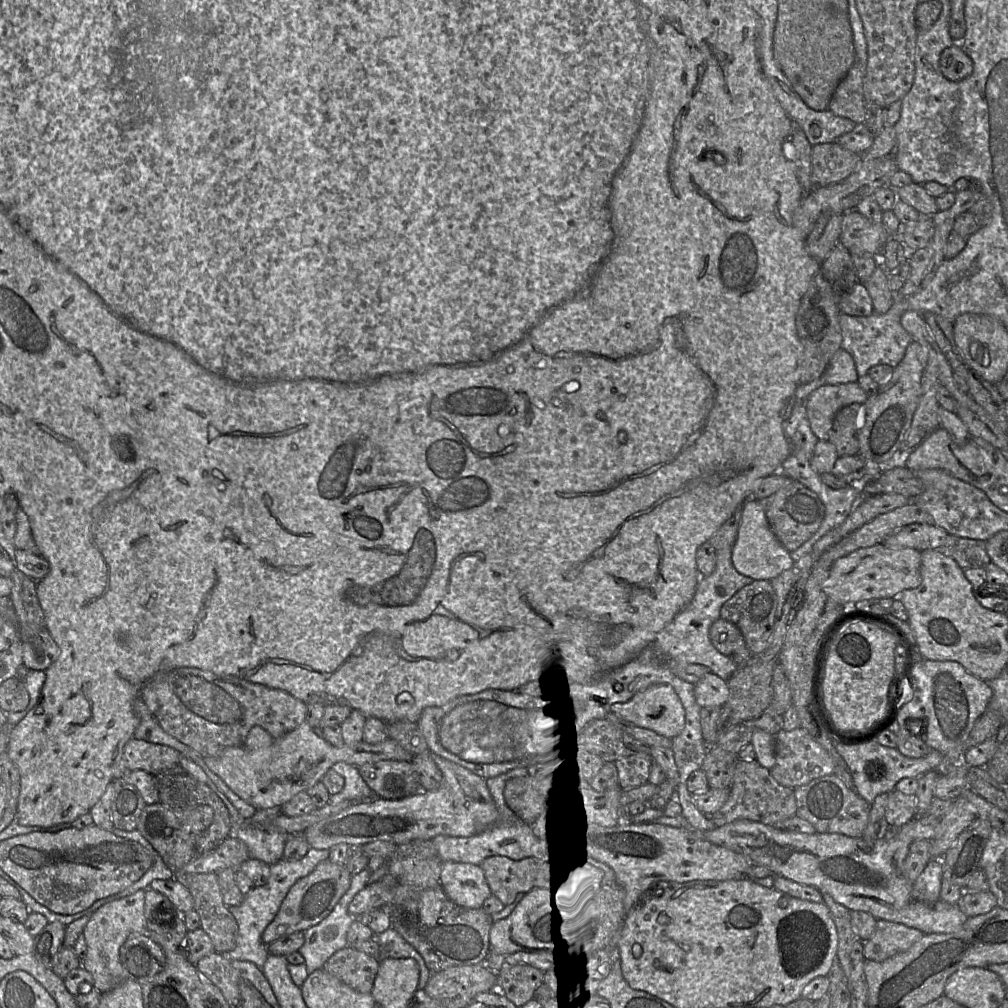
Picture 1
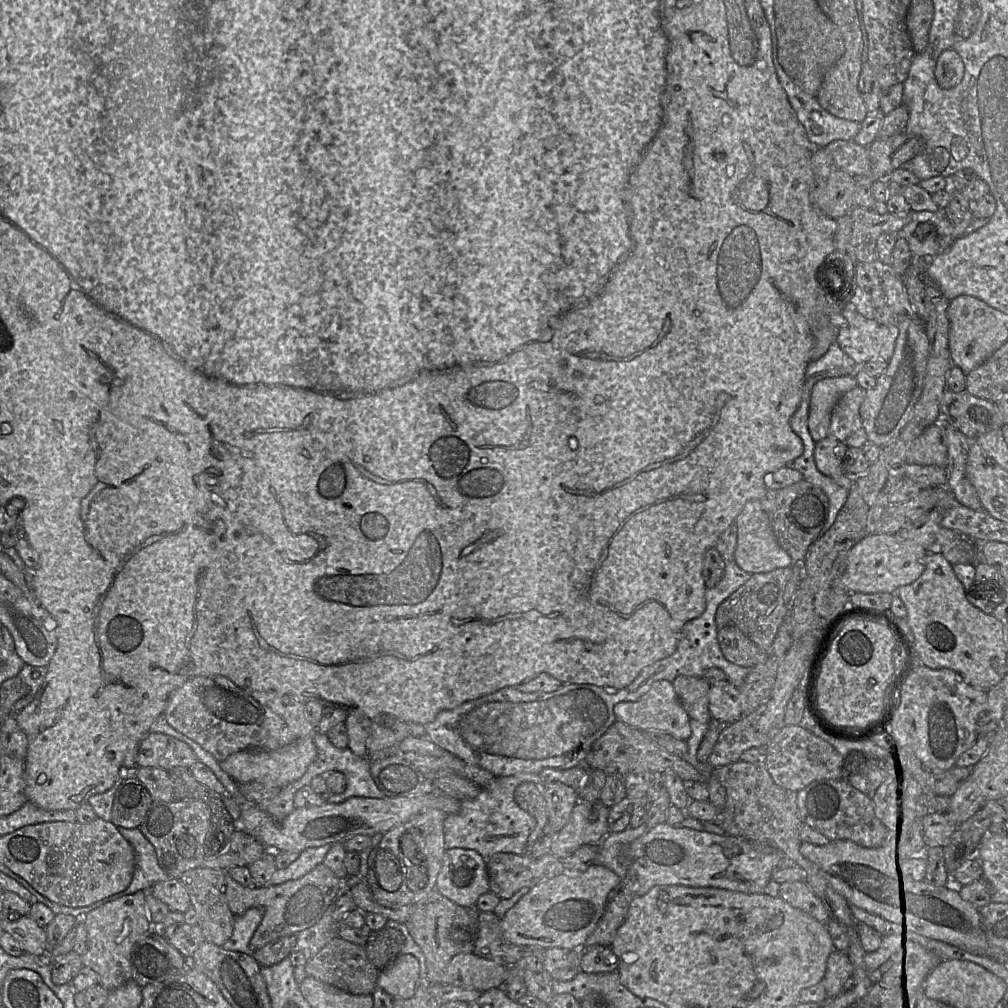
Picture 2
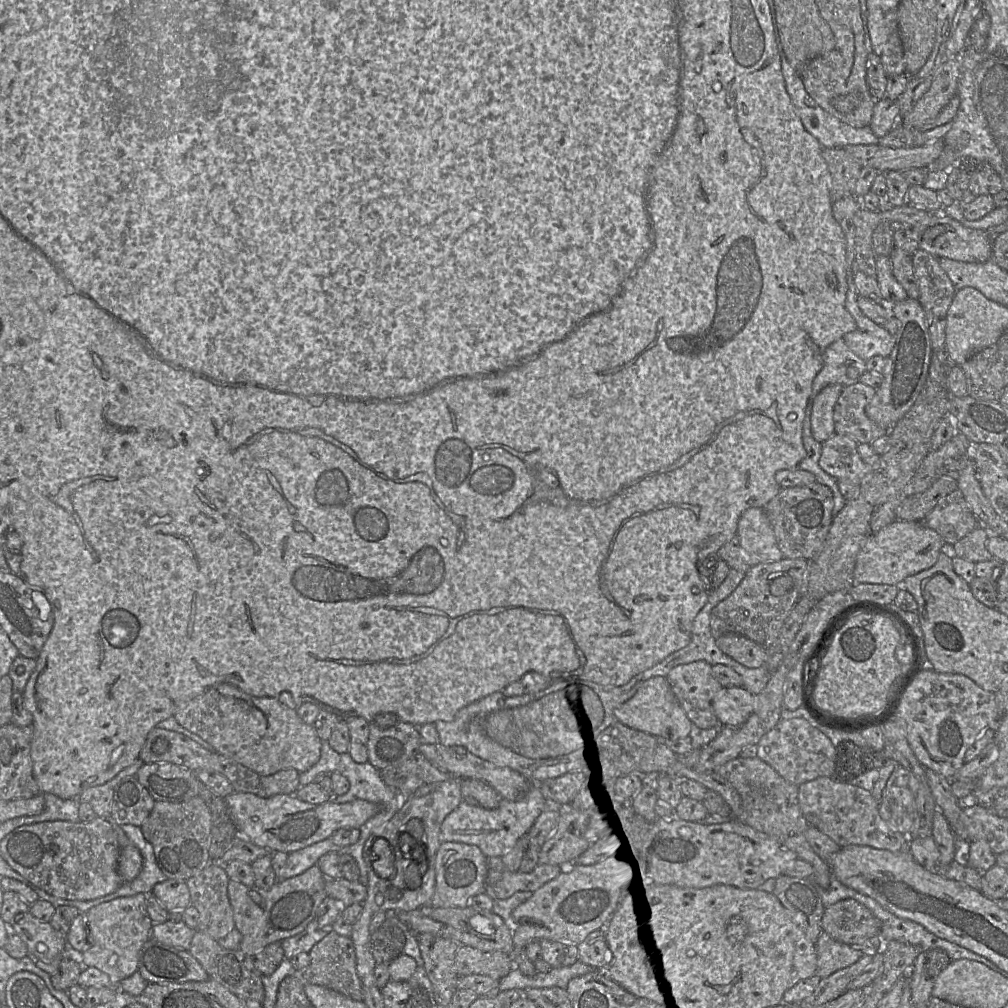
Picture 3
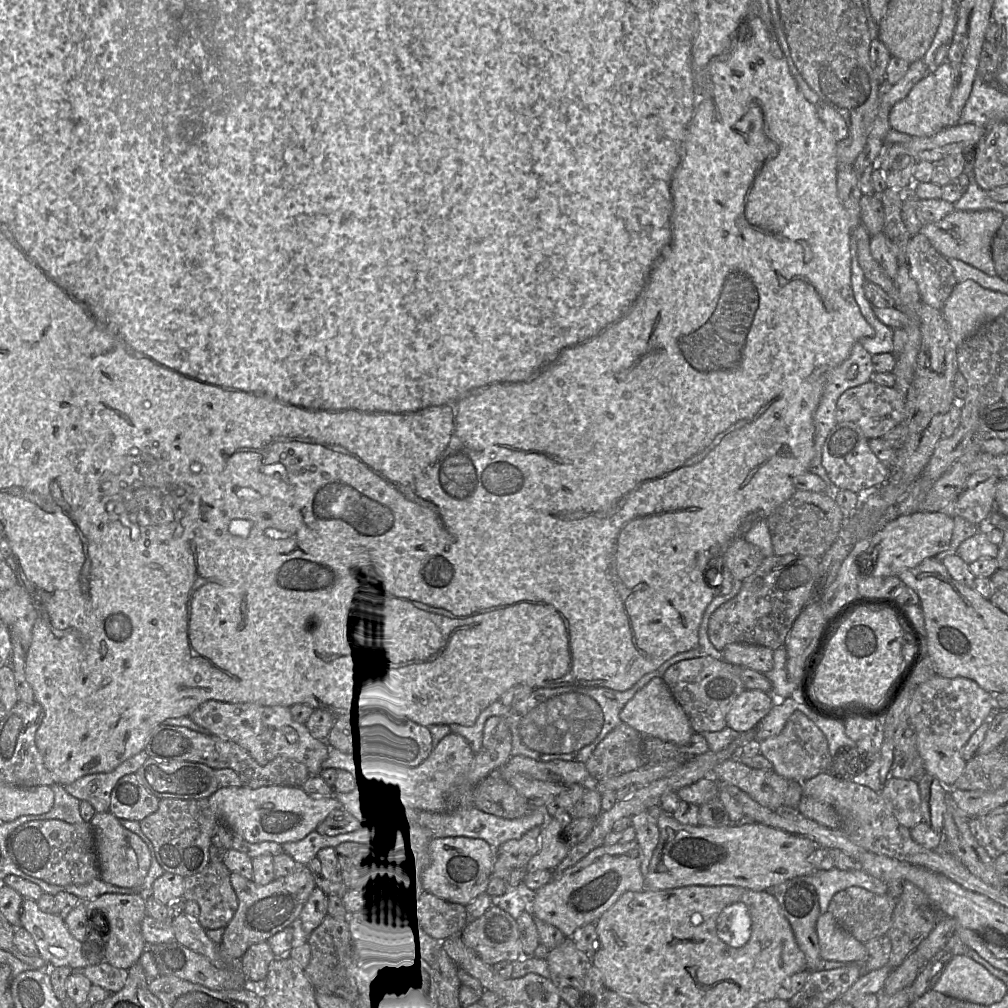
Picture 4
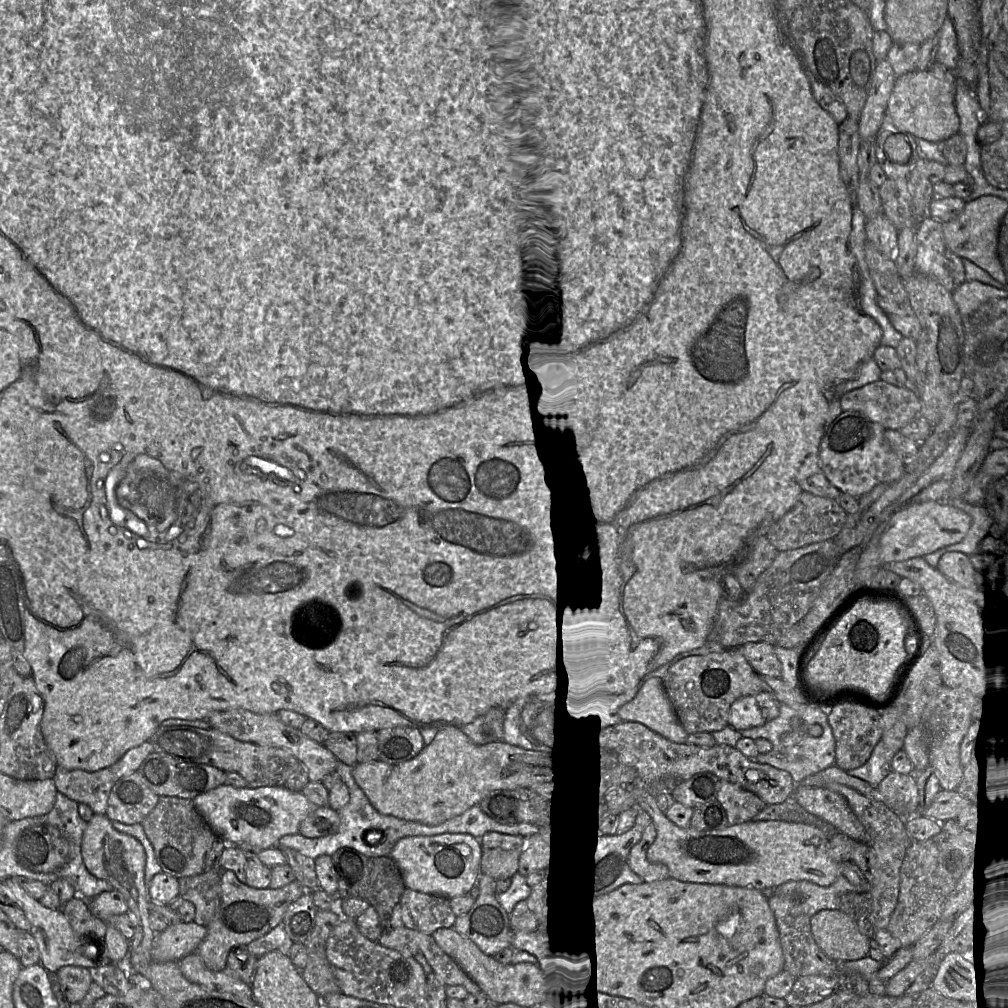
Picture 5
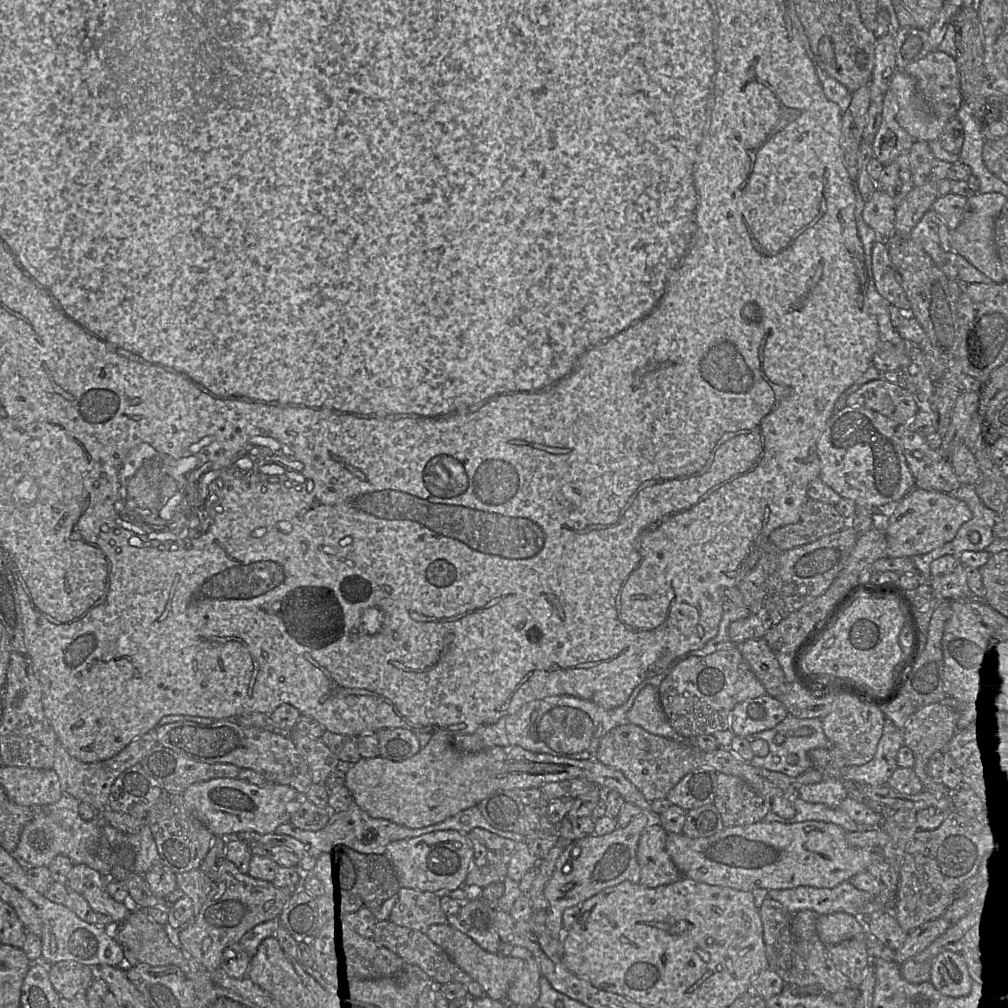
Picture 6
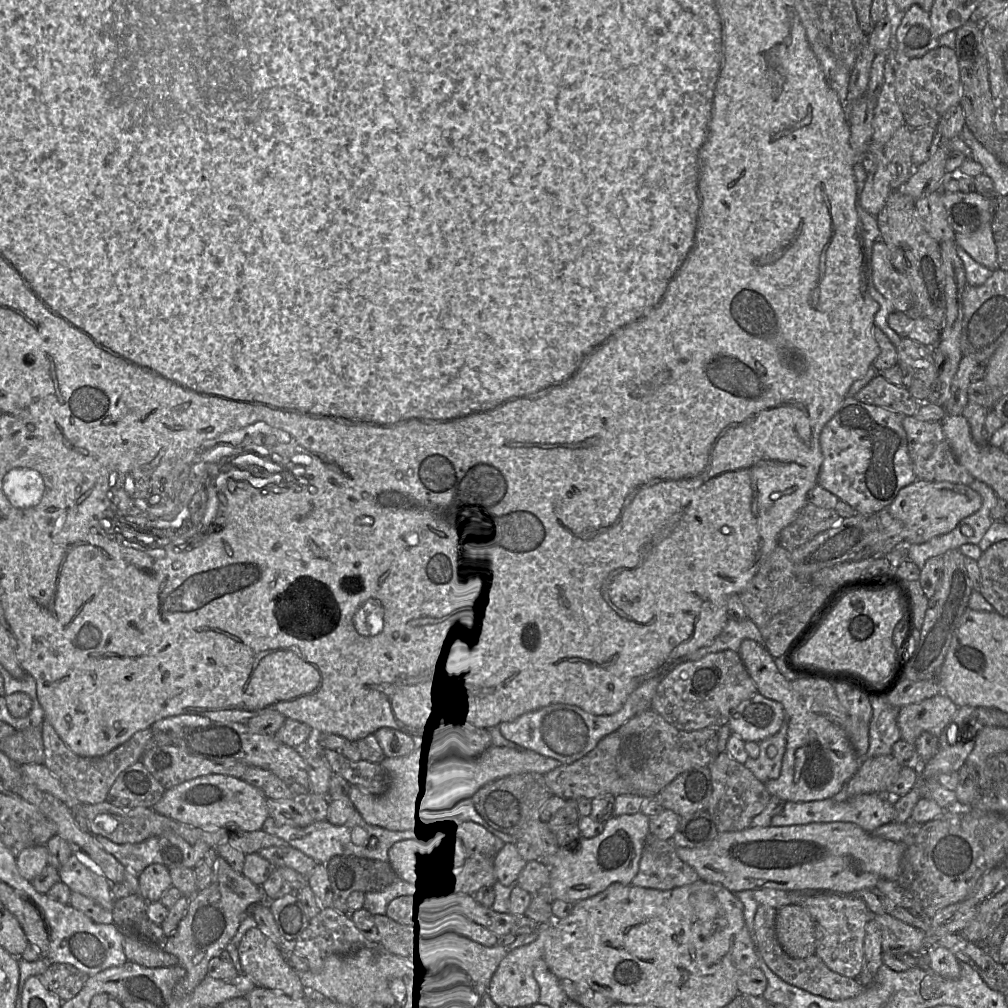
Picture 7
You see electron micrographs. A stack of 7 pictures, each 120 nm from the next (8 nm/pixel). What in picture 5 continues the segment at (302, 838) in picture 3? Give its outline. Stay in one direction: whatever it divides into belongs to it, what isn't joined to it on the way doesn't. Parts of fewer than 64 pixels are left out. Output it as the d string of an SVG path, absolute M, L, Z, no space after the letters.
M222 784L192 799L197 811L227 844L248 843L259 848L279 845L281 837L299 833L300 823L317 807L302 791L281 786L237 788Z

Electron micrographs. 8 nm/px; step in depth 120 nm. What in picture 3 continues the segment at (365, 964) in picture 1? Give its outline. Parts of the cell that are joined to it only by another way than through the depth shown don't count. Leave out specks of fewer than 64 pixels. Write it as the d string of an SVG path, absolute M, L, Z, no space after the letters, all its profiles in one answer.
M331 929L308 954L310 963L304 971L300 972L305 983L327 987L353 1000L363 1000L363 986L356 971L355 949L350 937L341 936Z

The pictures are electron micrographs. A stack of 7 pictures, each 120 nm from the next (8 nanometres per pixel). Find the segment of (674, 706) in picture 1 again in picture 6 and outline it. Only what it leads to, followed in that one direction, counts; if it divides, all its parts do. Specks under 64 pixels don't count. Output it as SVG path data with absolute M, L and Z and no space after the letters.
M646 684L637 694L626 717L628 723L637 725L651 734L672 740L680 739L665 717L658 689L650 684Z

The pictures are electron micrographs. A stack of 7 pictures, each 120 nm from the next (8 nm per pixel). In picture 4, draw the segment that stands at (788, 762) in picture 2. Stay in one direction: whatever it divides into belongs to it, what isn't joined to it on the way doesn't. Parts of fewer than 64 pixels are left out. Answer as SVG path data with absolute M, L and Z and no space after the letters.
M795 711L790 715L778 735L760 741L760 754L772 763L773 770L778 775L799 782L829 771L832 760L825 735L800 711Z

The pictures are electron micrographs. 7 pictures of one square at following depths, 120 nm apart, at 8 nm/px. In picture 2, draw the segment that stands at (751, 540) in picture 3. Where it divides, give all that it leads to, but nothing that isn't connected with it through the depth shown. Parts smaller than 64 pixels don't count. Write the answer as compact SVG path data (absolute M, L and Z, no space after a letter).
M761 500L748 501L735 519L737 546L734 561L744 571L755 574L793 565L790 555L778 543Z

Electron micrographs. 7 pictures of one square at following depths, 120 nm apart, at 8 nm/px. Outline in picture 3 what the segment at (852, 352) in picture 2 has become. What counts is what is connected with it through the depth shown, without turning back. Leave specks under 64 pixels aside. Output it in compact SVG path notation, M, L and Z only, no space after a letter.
M848 269L848 291L846 309L856 323L856 330L846 333L842 339L848 348L865 362L874 356L889 357L895 345L895 336L891 335L883 326L876 324L860 310L857 299L858 290L854 282L854 274Z

